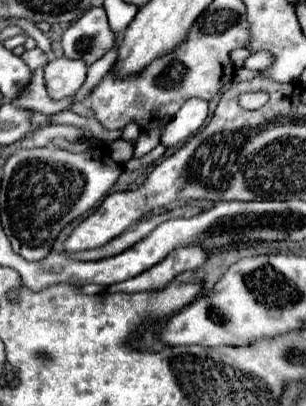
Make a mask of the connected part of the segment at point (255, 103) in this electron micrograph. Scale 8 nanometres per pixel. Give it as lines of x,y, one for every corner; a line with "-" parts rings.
246,92
240,96
240,106
244,110
258,110
268,102
268,92

